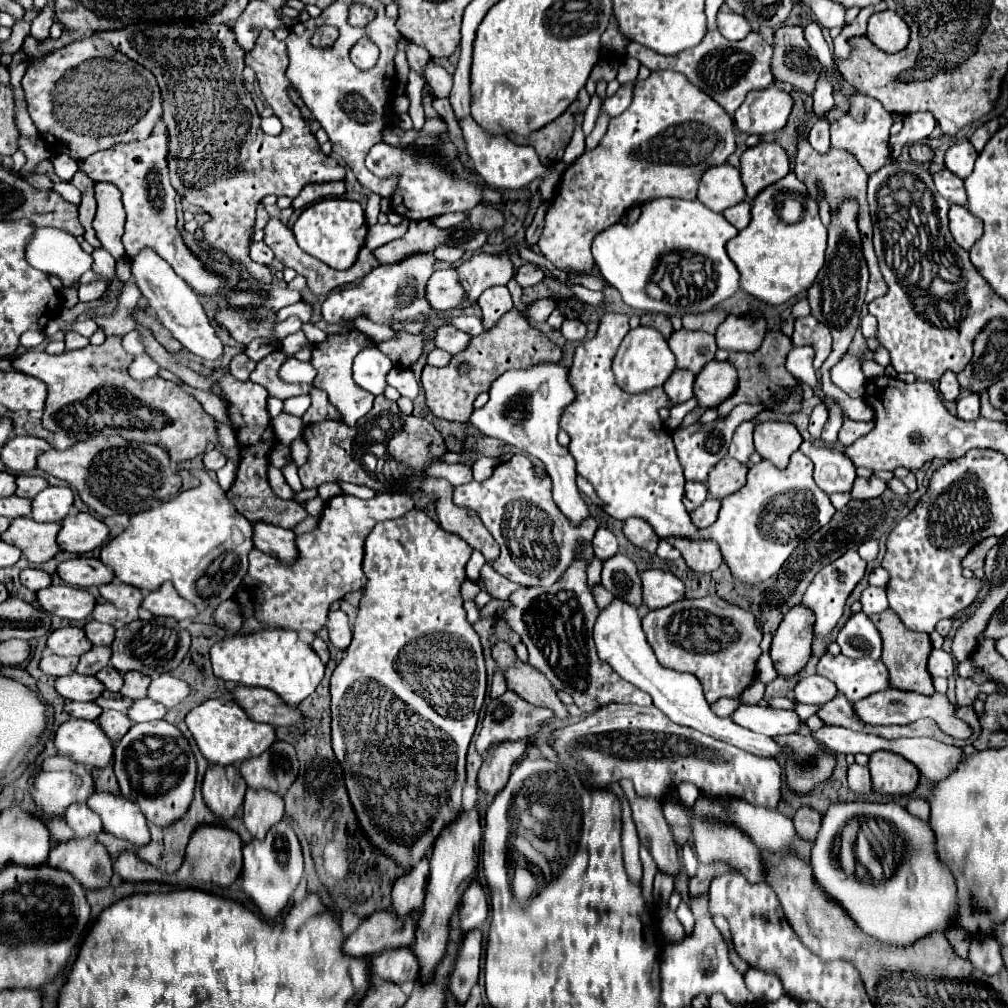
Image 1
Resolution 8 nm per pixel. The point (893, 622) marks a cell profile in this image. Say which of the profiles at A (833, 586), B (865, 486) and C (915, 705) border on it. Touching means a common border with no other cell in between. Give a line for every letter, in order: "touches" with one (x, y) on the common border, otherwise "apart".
A: apart
B: apart
C: touches (912, 690)

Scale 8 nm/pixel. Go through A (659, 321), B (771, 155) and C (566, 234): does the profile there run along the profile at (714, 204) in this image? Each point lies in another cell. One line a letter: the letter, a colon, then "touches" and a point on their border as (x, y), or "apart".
A: apart
B: touches (741, 182)
C: touches (703, 174)

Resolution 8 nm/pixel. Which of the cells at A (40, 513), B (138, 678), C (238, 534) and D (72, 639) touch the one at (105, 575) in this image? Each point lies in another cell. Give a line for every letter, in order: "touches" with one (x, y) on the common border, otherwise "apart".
A: apart
B: apart
C: touches (109, 567)
D: apart

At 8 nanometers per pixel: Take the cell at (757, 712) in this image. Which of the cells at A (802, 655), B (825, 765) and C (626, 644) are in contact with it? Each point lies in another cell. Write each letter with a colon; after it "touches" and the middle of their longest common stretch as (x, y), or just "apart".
A: apart
B: touches (786, 734)
C: touches (750, 729)

